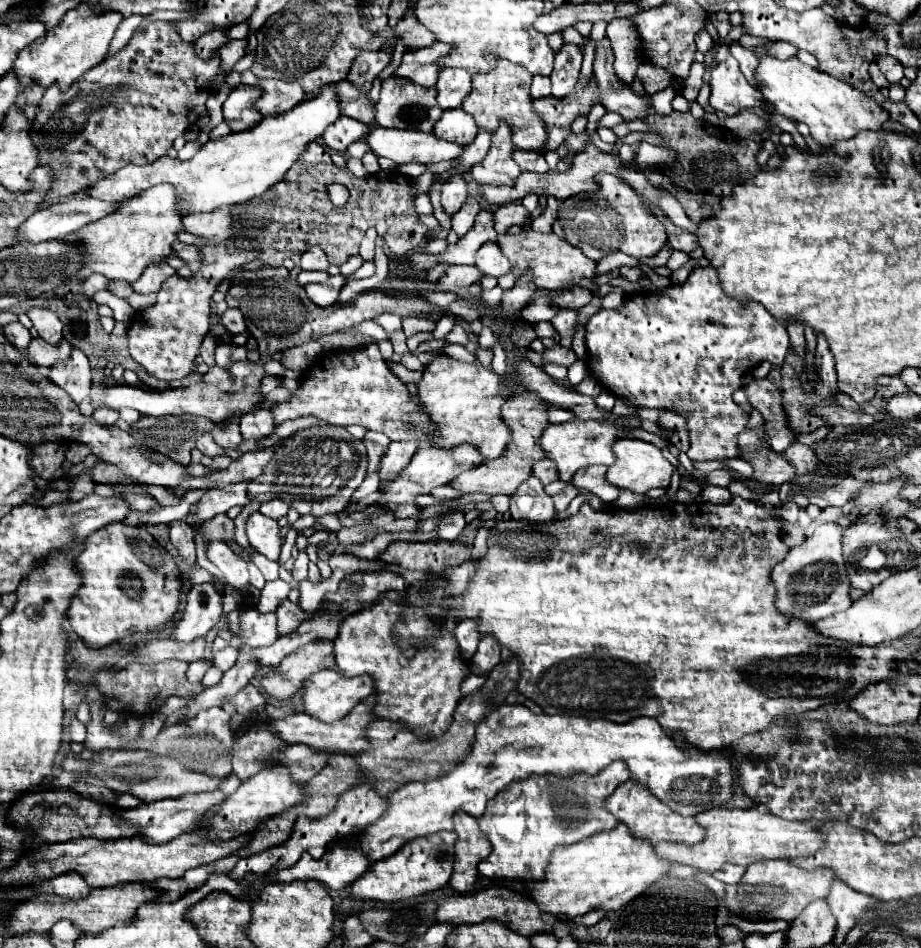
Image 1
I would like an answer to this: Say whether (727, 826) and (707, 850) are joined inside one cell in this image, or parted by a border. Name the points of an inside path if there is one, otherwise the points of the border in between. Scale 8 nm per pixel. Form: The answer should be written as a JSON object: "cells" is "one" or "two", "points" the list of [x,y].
{"cells":"one","points":[[719,840]]}

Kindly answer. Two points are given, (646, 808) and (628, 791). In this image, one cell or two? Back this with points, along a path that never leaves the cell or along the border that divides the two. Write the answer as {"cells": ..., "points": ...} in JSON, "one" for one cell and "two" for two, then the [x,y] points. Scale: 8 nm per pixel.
{"cells":"one","points":[[630,804]]}

